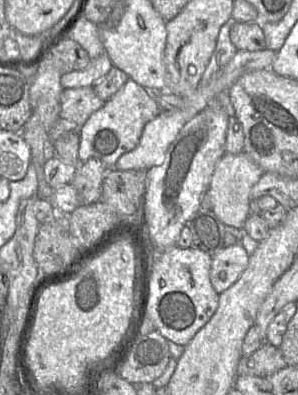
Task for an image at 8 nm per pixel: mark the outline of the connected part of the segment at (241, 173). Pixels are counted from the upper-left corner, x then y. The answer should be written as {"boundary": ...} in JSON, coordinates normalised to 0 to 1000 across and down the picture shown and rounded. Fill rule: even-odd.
{"boundary":[[[819,385],[755,387],[735,405],[698,473],[711,534],[755,572],[815,580],[832,549],[839,484],[889,435]]]}

